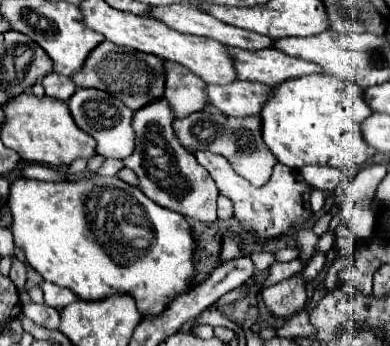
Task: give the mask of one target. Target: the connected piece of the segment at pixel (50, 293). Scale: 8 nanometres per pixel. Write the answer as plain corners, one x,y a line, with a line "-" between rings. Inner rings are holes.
42,283
42,291
44,291
44,301
46,305
52,305
52,307
66,307
70,305
72,301
76,301
74,293
68,291
66,287
60,287
60,285
54,285
54,283

